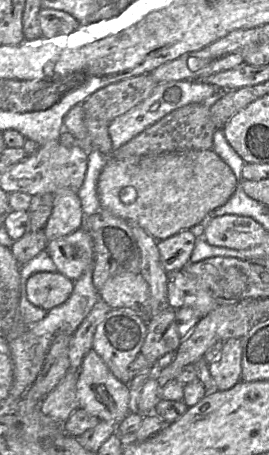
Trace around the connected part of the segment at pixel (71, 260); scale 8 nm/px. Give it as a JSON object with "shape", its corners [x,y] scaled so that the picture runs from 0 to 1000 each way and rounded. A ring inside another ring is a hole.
{"shape":[[[309,499],[178,532],[171,549],[216,596],[271,618],[342,580],[349,565],[346,525]]]}

